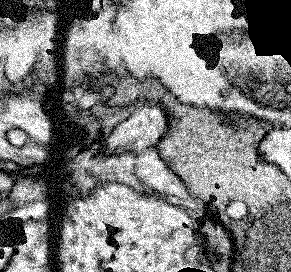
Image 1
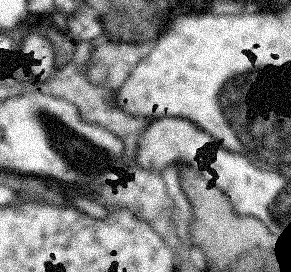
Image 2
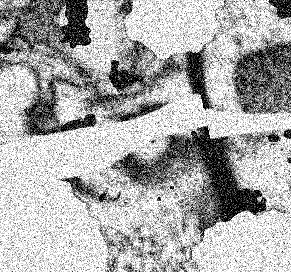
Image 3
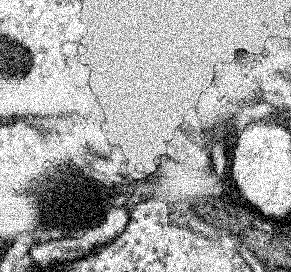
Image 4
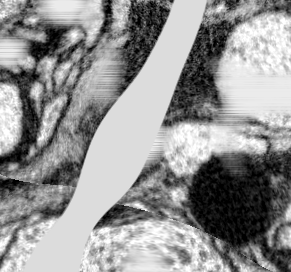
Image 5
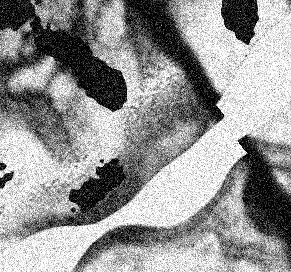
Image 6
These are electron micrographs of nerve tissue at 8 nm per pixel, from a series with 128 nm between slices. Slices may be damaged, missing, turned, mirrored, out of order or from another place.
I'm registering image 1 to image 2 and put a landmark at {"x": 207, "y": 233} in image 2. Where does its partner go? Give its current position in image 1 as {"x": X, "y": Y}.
{"x": 223, "y": 197}

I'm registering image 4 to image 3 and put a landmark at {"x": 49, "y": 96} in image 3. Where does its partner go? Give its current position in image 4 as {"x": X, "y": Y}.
{"x": 226, "y": 159}

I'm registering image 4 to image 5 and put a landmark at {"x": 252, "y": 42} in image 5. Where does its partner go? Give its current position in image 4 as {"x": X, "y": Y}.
{"x": 52, "y": 17}

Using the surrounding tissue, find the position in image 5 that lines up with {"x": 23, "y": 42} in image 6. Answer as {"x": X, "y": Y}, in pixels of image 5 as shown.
{"x": 37, "y": 29}

